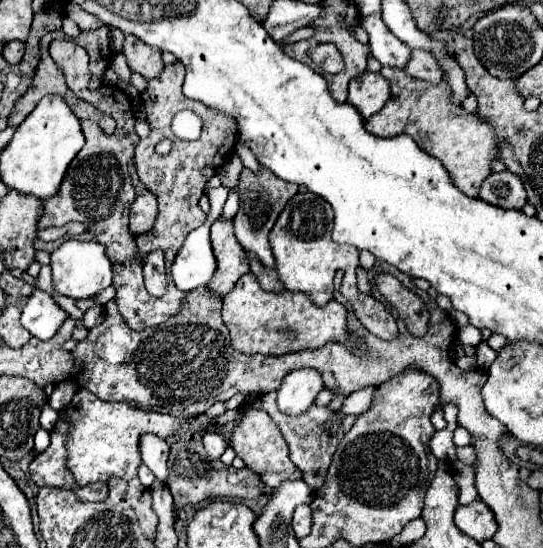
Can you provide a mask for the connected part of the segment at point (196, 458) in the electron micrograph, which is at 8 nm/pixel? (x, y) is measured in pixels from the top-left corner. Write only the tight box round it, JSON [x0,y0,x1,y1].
[166,438,262,508]

